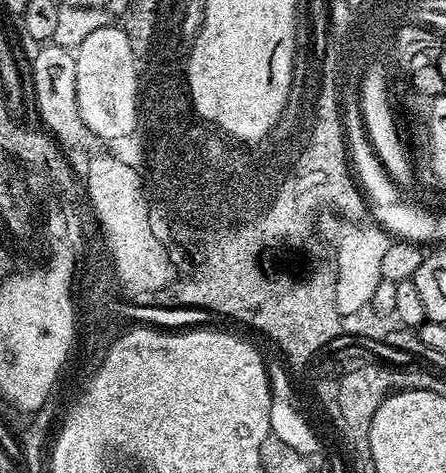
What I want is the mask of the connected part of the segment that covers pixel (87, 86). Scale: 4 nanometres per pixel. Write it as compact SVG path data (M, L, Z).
M109 25L96 29L77 47L74 57L80 117L97 138L99 135L102 139L121 141L134 124L134 70L129 44L124 42L126 34L121 26Z

